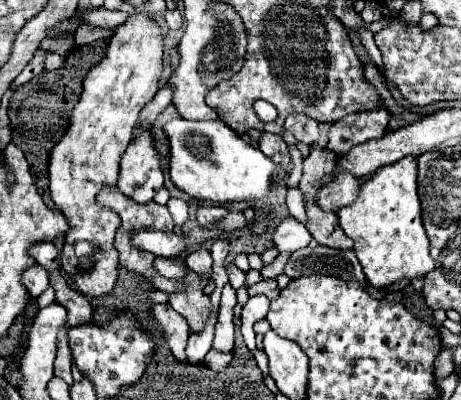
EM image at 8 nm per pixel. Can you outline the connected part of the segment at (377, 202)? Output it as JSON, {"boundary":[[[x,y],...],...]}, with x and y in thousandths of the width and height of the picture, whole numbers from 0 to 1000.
{"boundary":[[[885,390],[846,415],[829,415],[785,460],[777,495],[759,515],[733,525],[733,555],[751,590],[768,600],[768,630],[807,715],[842,720],[868,700],[920,695],[941,675],[928,590],[911,545],[902,395]]]}

